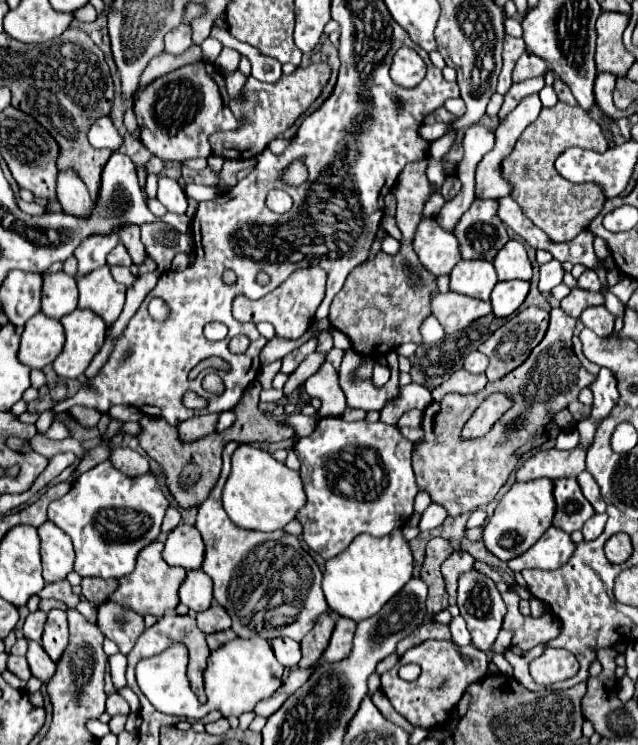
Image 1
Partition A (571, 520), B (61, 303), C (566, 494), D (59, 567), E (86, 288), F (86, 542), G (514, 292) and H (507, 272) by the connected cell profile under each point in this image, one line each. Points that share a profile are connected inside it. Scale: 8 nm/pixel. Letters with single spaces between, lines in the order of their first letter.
A C
B
D
E
F
G
H

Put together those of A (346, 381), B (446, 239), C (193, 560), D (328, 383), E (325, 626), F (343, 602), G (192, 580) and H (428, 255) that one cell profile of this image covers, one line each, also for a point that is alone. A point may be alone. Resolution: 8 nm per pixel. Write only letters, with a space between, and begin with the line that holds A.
A
B H
C
D
E
F
G

